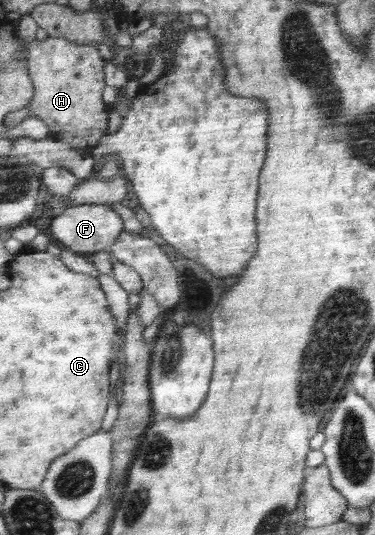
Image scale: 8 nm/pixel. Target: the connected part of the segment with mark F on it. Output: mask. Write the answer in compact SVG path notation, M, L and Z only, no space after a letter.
M84 204L71 206L63 214L56 215L51 230L54 237L73 252L94 255L116 245L121 235L125 233L125 221L109 204Z

